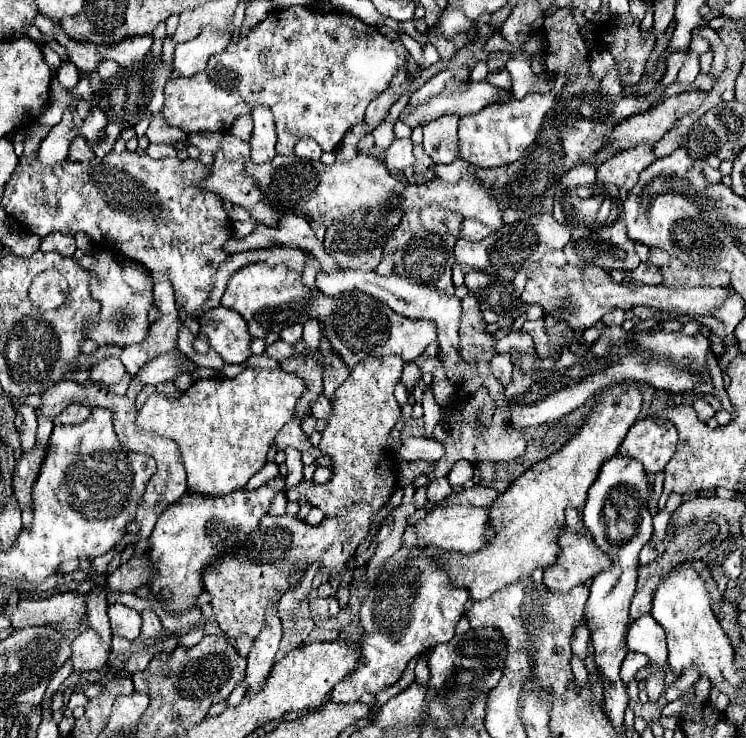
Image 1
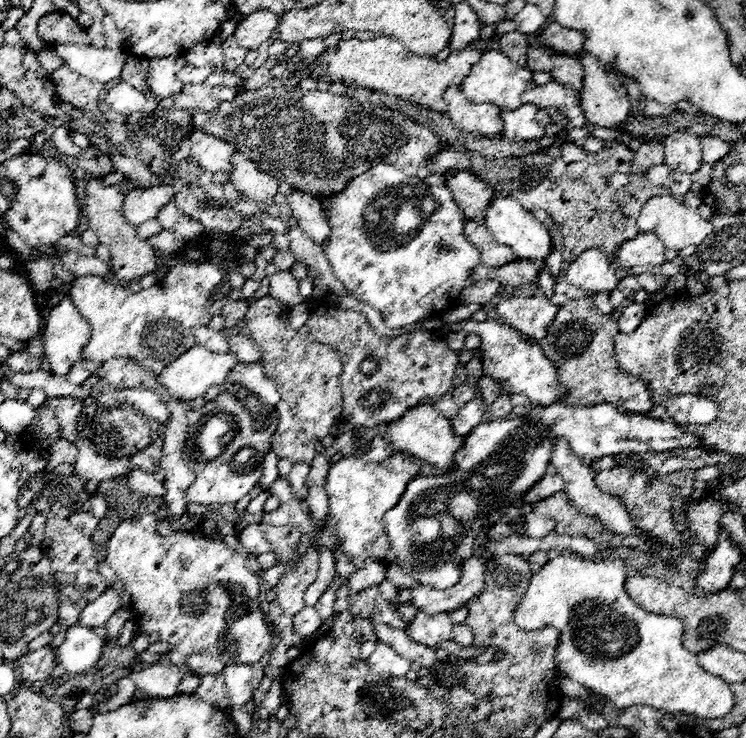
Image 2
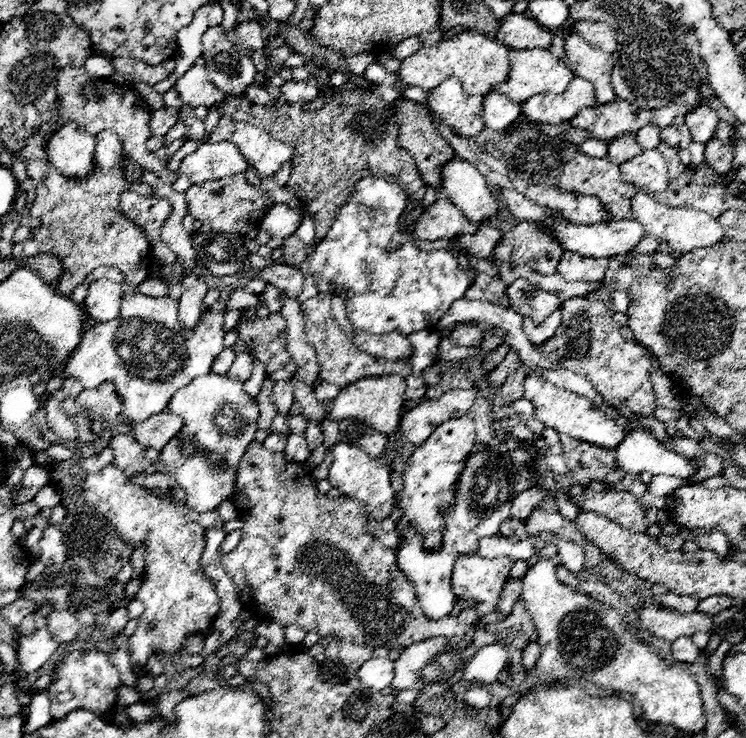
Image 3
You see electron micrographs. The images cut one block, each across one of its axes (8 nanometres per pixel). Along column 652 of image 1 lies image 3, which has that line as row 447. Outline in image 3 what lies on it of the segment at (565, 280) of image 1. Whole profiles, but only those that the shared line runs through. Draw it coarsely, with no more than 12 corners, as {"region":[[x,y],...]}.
{"region":[[288,434],[288,458],[304,462],[310,454],[302,434]]}

